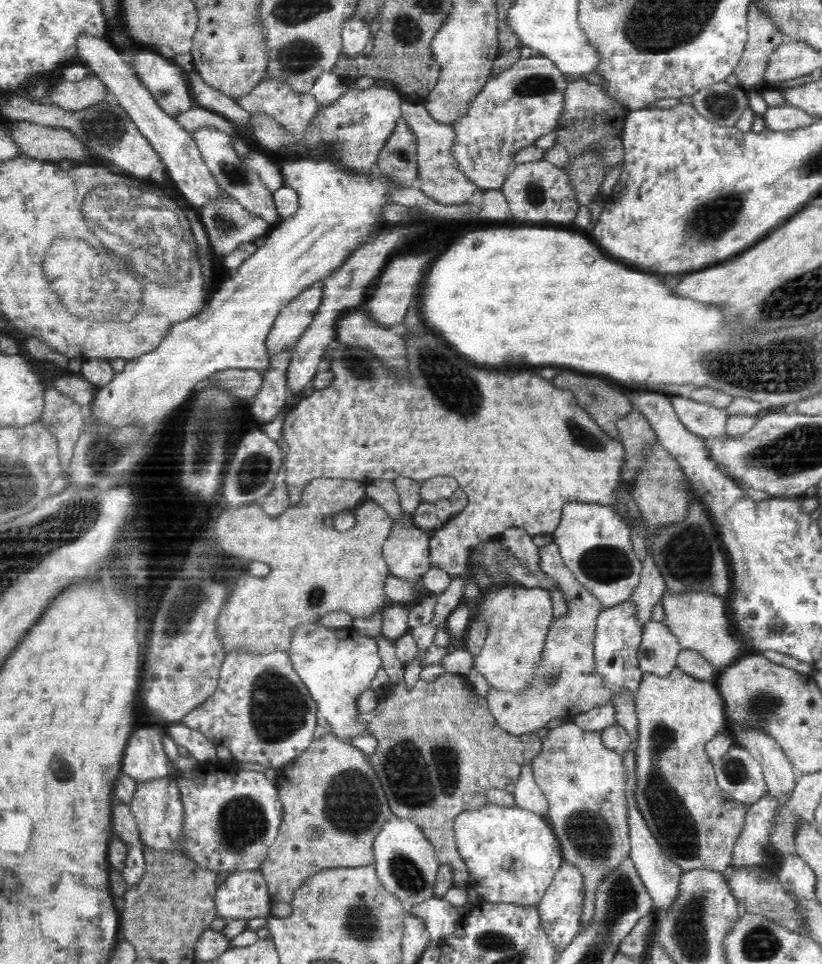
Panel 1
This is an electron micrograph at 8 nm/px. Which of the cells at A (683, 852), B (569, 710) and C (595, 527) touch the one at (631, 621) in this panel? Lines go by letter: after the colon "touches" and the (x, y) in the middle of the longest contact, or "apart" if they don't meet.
A: touches (639, 683)
B: touches (593, 655)
C: touches (617, 603)

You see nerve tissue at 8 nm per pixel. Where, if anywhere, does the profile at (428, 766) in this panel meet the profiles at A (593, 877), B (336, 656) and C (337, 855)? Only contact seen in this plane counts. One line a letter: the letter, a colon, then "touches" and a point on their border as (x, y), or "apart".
A: touches (538, 752)
B: touches (362, 724)
C: touches (380, 784)

